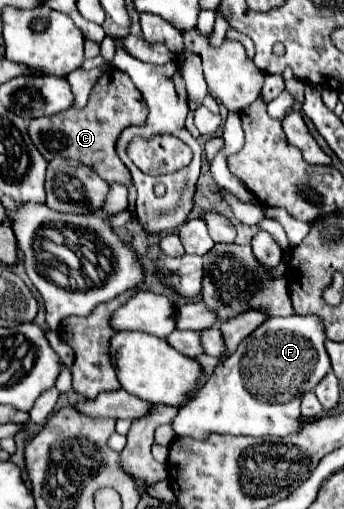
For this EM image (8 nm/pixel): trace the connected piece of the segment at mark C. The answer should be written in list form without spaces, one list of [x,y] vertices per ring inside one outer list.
[[[103,74],[97,80],[87,106],[81,110],[71,108],[71,112],[75,112],[75,116],[71,116],[71,122],[67,118],[67,112],[55,114],[53,120],[51,116],[45,116],[29,122],[29,136],[43,158],[53,160],[59,154],[63,158],[83,160],[83,164],[95,168],[95,172],[109,184],[131,186],[131,172],[115,152],[115,142],[119,134],[129,126],[143,126],[147,120],[147,104],[143,104],[143,96],[131,84],[131,78],[127,74]]]

